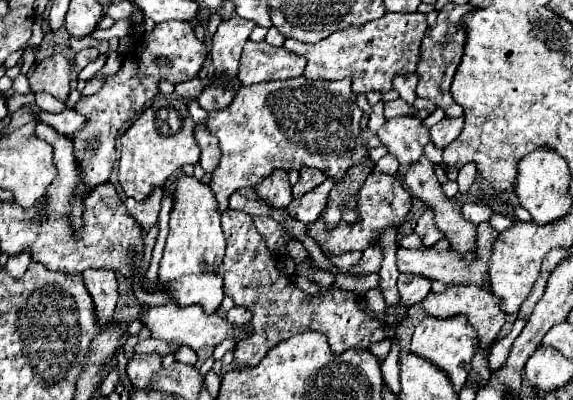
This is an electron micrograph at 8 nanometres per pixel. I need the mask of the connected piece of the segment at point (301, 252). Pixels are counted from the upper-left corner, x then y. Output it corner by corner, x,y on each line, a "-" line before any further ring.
290,240
288,242
288,246
286,246
286,250
288,250
288,254
296,260
296,264
300,264
300,262
304,262
306,260
306,250
304,250
304,246
302,246
302,242
298,242
298,240

